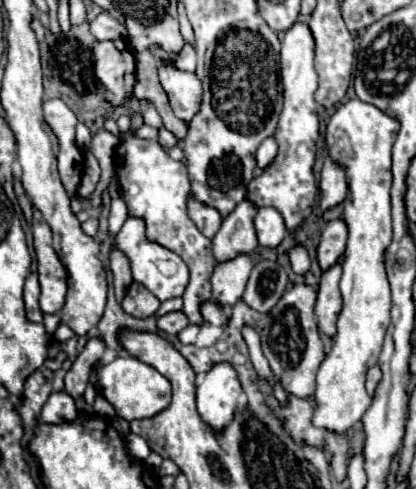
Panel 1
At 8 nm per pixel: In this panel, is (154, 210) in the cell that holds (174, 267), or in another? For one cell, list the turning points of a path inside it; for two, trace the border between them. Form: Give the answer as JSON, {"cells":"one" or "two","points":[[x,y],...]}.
{"cells":"two","points":[[128,217],[142,218],[145,223],[146,237],[152,243],[160,244],[167,248],[167,250],[175,252],[187,264]]}

